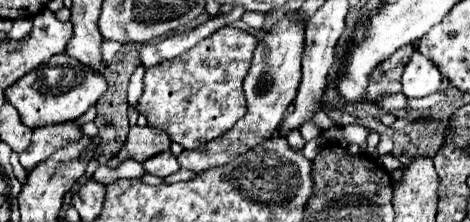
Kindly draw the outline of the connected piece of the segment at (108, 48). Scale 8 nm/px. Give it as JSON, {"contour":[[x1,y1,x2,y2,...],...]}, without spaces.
{"contour":[[104,40,101,46,101,52,102,52,104,61,107,64,110,64,121,47,122,45,116,41]]}

